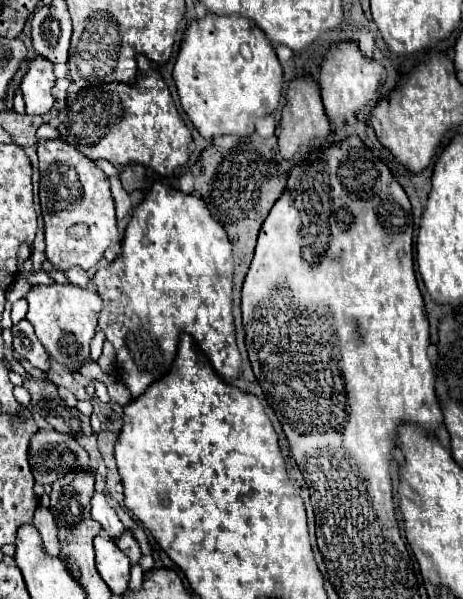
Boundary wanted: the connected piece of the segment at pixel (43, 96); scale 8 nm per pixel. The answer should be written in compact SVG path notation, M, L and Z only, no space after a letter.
M36 56L30 62L30 68L20 86L24 102L26 102L26 114L42 116L52 110L56 102L50 92L54 82L56 82L56 76L52 72L52 62L42 56Z

